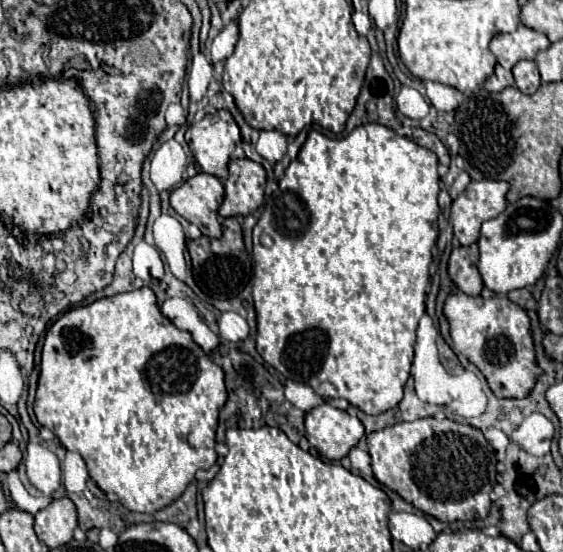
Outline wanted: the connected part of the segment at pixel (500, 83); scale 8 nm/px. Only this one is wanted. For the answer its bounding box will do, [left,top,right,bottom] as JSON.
[485,65,515,91]

